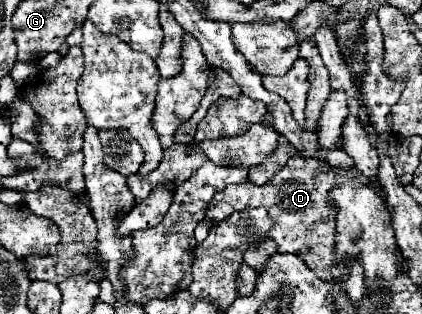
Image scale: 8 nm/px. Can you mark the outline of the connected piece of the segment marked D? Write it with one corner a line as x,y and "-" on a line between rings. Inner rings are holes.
293,156
267,184
255,186
251,182
231,184
223,192
217,192
207,206
207,220
213,224
225,220
231,212
243,210
245,206
265,206
273,218
273,228
269,238
277,242
279,252
299,254
319,278
329,280
329,266
335,262
335,210
329,202
327,192
335,186
335,172
325,162
305,156

